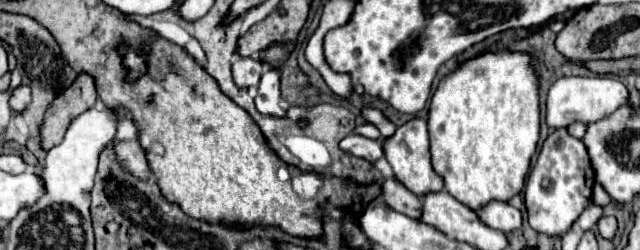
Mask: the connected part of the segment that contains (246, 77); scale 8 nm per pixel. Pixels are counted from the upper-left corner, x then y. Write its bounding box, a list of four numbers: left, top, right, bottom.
[232,56,262,88]

